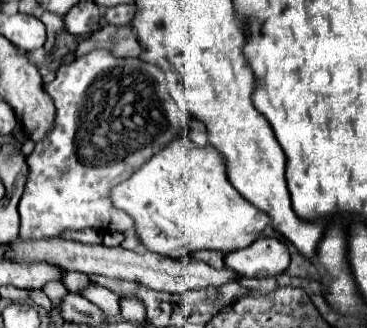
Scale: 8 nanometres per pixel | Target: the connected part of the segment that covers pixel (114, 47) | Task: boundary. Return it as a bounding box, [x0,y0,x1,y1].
[75,25,143,57]

